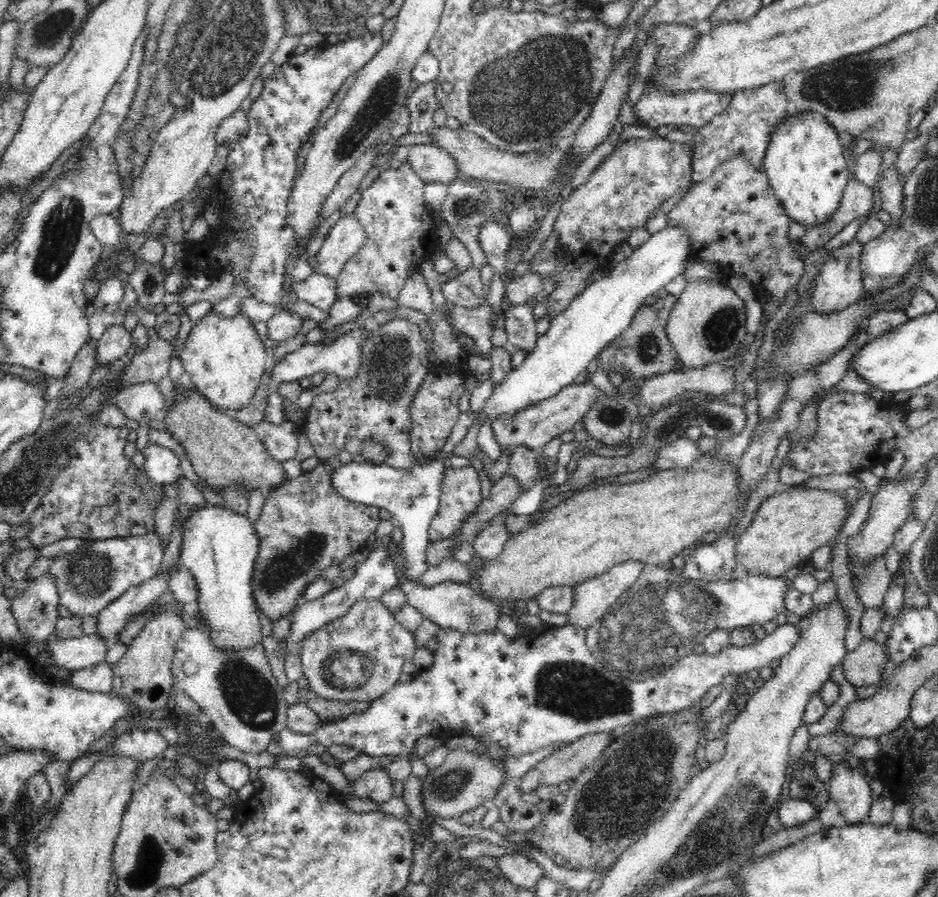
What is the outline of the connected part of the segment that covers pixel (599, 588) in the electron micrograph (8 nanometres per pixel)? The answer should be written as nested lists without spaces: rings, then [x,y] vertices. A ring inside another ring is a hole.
[[[630,560],[600,576],[575,585],[574,602],[567,614],[567,624],[588,628],[628,590],[648,567]]]

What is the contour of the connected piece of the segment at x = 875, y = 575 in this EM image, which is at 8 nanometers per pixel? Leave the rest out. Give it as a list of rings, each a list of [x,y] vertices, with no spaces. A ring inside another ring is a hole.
[[[883,555],[870,563],[870,568],[862,578],[853,580],[852,584],[865,609],[882,606],[892,577],[886,568],[886,555]]]

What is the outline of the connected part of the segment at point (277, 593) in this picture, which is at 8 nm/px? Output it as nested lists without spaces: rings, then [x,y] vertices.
[[[320,462],[319,466],[316,466],[314,470],[308,473],[303,473],[298,478],[288,479],[288,482],[284,482],[282,486],[278,486],[276,490],[272,490],[268,494],[266,504],[262,507],[262,512],[257,518],[255,523],[256,533],[260,537],[260,549],[259,554],[255,563],[254,574],[252,575],[252,590],[253,597],[256,601],[256,606],[262,616],[270,618],[272,622],[277,622],[277,619],[290,614],[292,610],[297,609],[300,603],[303,601],[303,594],[306,587],[315,580],[318,580],[331,566],[341,565],[345,558],[349,555],[360,552],[364,549],[364,540],[368,540],[370,536],[373,536],[378,528],[378,523],[380,522],[380,516],[378,515],[379,508],[368,506],[368,504],[353,503],[352,500],[346,499],[344,496],[339,496],[337,494],[336,488],[333,488],[332,478],[333,478],[333,468],[326,466],[325,463]]]

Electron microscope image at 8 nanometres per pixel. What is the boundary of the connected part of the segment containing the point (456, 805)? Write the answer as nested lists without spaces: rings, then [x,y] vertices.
[[[459,747],[449,750],[444,764],[423,776],[422,799],[426,807],[426,816],[460,819],[464,812],[483,804],[486,798],[496,796],[504,786],[506,767],[500,759],[486,759],[485,754]]]

